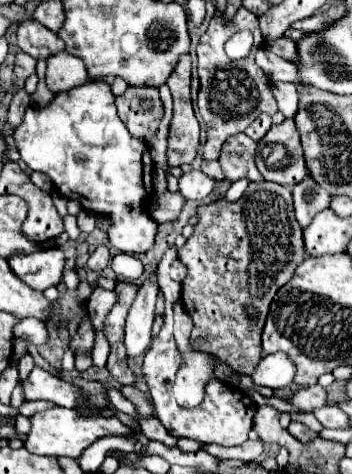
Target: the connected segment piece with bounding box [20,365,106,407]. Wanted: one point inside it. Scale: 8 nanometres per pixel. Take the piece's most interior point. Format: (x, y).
(40, 384)

